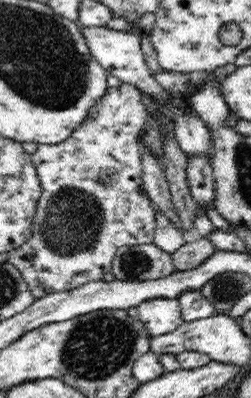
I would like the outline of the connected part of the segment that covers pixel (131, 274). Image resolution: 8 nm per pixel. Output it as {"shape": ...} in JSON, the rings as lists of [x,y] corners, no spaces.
{"shape":[[[153,244],[118,247],[112,273],[119,281],[158,280],[176,272],[172,254]]]}

